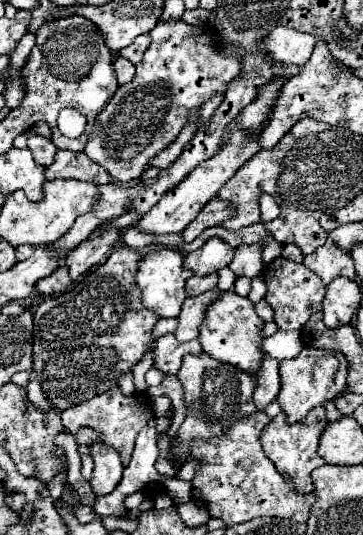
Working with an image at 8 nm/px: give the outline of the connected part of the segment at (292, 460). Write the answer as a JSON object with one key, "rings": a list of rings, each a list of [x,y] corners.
{"rings":[[[313,407],[305,421],[299,421],[295,425],[289,425],[285,421],[287,417],[283,413],[279,413],[277,417],[271,419],[271,423],[261,431],[261,443],[263,443],[263,451],[265,455],[273,461],[275,469],[287,479],[289,477],[289,485],[295,493],[301,493],[301,495],[307,495],[313,491],[313,485],[311,485],[311,471],[325,465],[325,459],[321,459],[317,455],[317,443],[319,443],[319,437],[327,425],[327,417],[325,417],[325,409],[323,407]]]}

